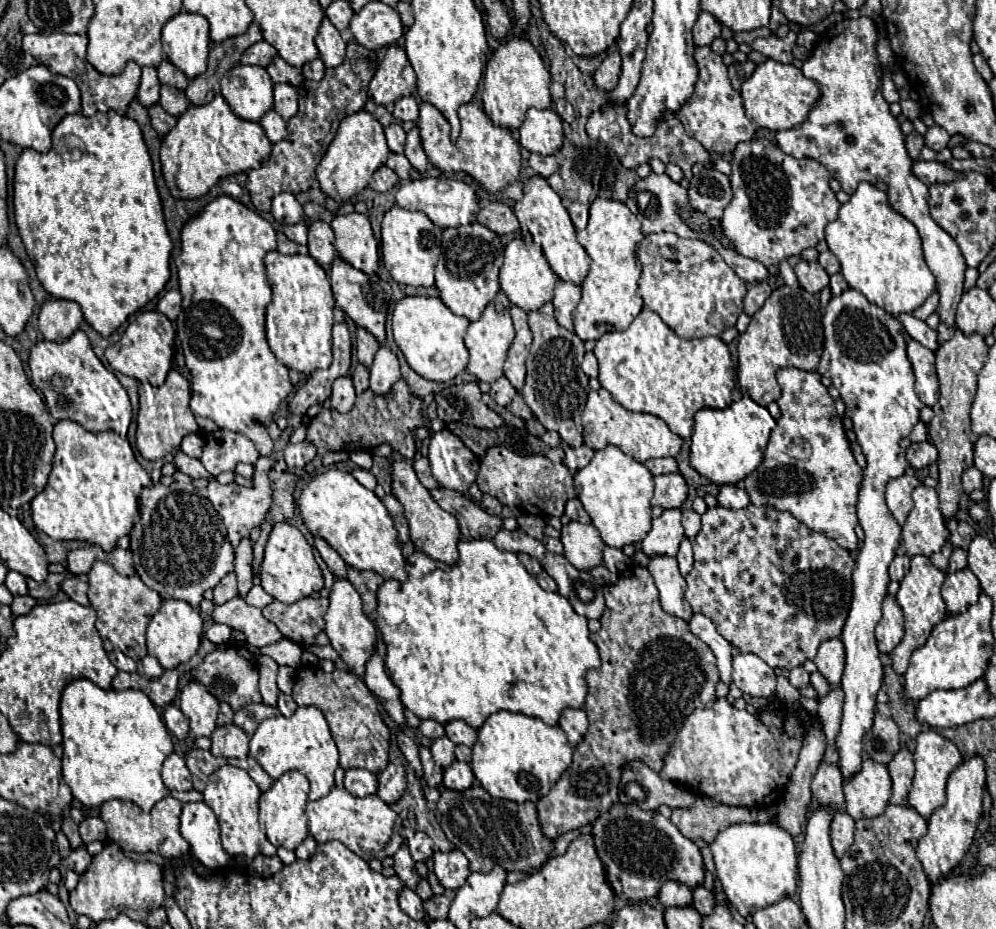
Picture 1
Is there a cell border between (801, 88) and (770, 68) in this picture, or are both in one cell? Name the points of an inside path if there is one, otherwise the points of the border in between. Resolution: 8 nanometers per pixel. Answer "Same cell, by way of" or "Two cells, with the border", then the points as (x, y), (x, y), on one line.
Same cell, by way of (798, 88), (774, 82)

